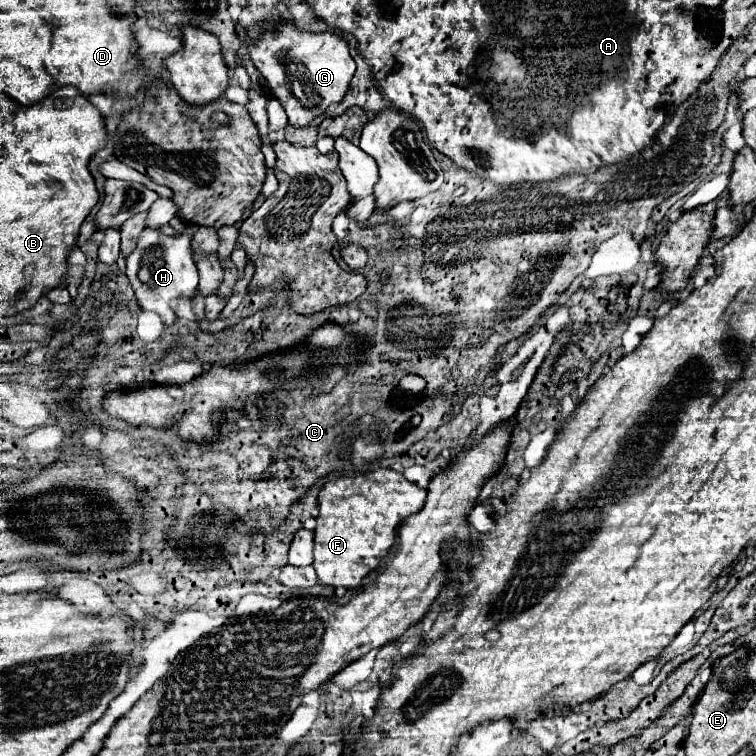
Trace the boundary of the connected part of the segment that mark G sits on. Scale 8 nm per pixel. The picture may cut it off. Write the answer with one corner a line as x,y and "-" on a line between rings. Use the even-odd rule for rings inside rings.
283,26
277,34
267,32
259,44
243,46
239,56
243,54
247,54
265,76
273,96
283,104
293,126
309,126
315,116
321,116
327,110
329,104
341,102
355,72
355,62
343,38
331,32
299,32
295,26

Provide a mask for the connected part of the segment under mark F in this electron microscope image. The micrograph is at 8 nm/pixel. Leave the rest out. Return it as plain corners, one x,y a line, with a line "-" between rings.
379,468
371,476
343,476
327,482
319,492
319,516
315,528
313,568
325,586
359,588
363,578
379,566
395,542
395,528
401,520
417,514
427,498
427,490
409,482
391,468

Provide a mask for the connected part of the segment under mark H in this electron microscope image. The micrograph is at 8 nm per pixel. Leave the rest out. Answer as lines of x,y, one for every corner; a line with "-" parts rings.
145,230
139,238
137,248
127,258
127,278
135,290
135,298
143,310
155,312
161,316
165,326
173,326
177,320
175,310
171,308
173,300
193,300
197,294
197,266
189,246
189,236
165,236
163,232

